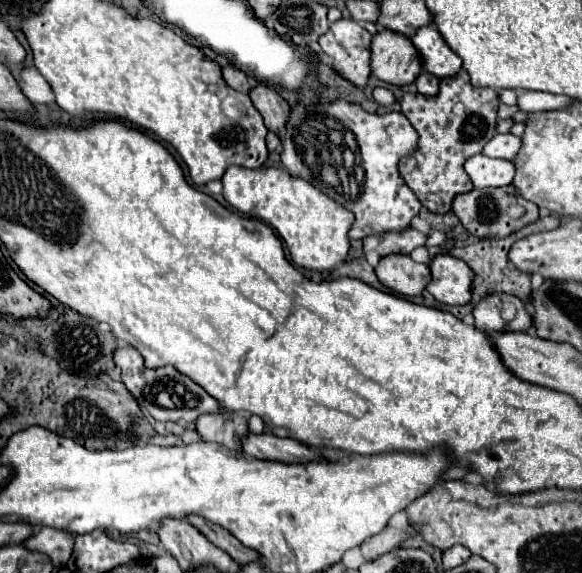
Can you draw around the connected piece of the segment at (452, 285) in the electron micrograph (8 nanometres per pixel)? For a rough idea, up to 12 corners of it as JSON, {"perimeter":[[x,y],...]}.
{"perimeter":[[437,255],[427,291],[443,305],[471,301],[473,273]]}

